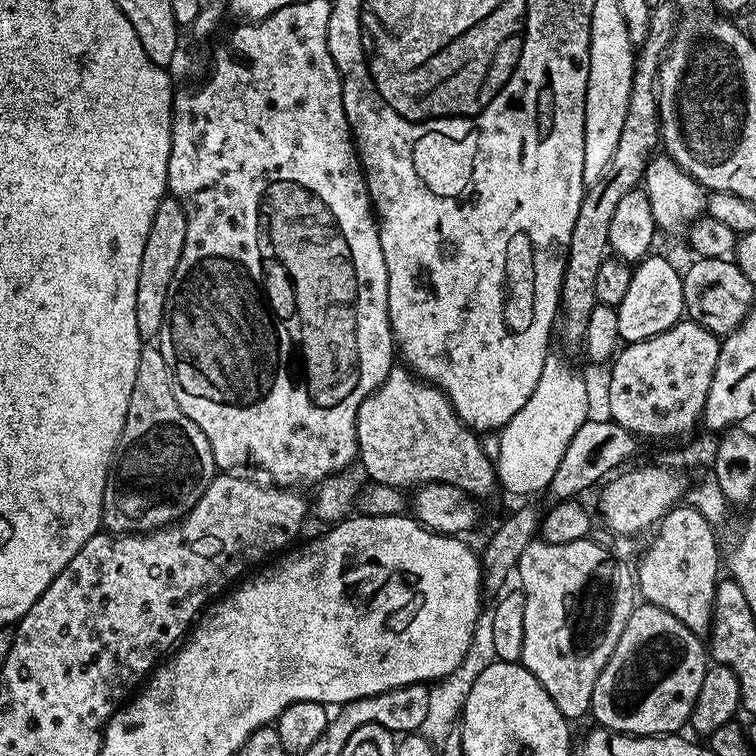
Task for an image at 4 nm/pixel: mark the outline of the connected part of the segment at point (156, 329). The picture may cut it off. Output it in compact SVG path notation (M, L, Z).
M171 194L165 195L158 210L154 210L154 222L150 222L150 234L146 234L146 246L142 246L142 266L138 266L138 294L134 298L134 322L138 326L141 341L155 341L164 325L170 282L174 282L174 270L178 266L178 258L182 258L182 246L186 246L187 221L187 214Z

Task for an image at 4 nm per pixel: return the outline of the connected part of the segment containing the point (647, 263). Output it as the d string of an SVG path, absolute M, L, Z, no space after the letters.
M649 254L632 268L630 286L622 302L615 309L618 316L618 334L621 341L633 344L654 334L662 334L685 315L682 298L681 269L675 268L664 256Z

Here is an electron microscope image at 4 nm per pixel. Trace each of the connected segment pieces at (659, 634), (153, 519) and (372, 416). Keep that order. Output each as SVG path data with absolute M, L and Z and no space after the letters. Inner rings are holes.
M647 602L637 603L626 622L626 630L622 630L622 638L618 638L618 646L614 646L614 654L610 654L602 674L598 674L598 682L594 682L591 719L596 719L595 723L601 728L629 736L667 736L679 733L680 727L683 724L685 727L691 721L694 702L698 698L698 690L702 690L702 678L708 667L710 664L701 637L678 622L674 614Z
M141 347L140 357L138 358L138 370L134 374L134 390L130 390L128 409L124 415L124 428L120 431L120 439L116 446L114 459L108 469L108 481L104 487L103 527L113 534L143 534L145 532L154 532L158 528L165 527L183 518L183 516L196 505L198 498L204 493L206 486L216 475L218 475L216 459L210 450L210 442L206 442L206 434L202 434L202 430L198 430L198 426L194 426L194 422L190 422L190 418L186 418L182 406L178 406L178 402L174 398L172 369L168 367L166 358L160 353L159 347Z
M393 366L384 381L358 406L358 414L356 415L356 451L358 453L358 464L361 464L368 474L366 476L369 481L390 485L401 490L407 488L406 486L412 488L422 484L443 483L458 486L459 489L462 489L462 491L474 498L490 495L494 488L497 489L498 486L496 467L493 457L489 453L488 456L484 453L484 448L480 445L479 439L481 440L481 437L473 429L469 428L460 419L460 416L456 414L452 401L448 399L447 395L441 389L437 388L435 384L429 384L427 380L421 380L415 372L404 366Z

